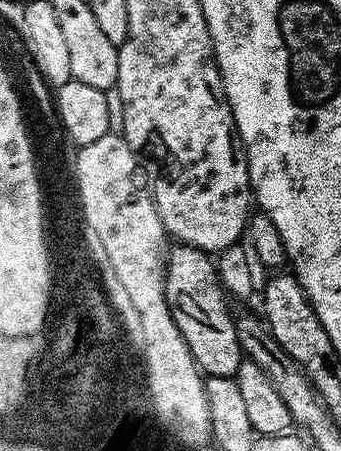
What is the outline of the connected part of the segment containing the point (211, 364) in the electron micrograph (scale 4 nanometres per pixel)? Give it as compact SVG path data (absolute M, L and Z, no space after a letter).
M172 247L167 257L167 281L163 284L163 292L167 296L167 305L173 314L173 322L177 330L181 330L181 338L185 338L185 346L189 346L200 369L207 376L234 377L235 371L239 369L239 363L245 357L235 329L236 317L234 315L231 317L231 312L227 309L228 297L223 291L223 285L219 283L216 261L199 248Z

